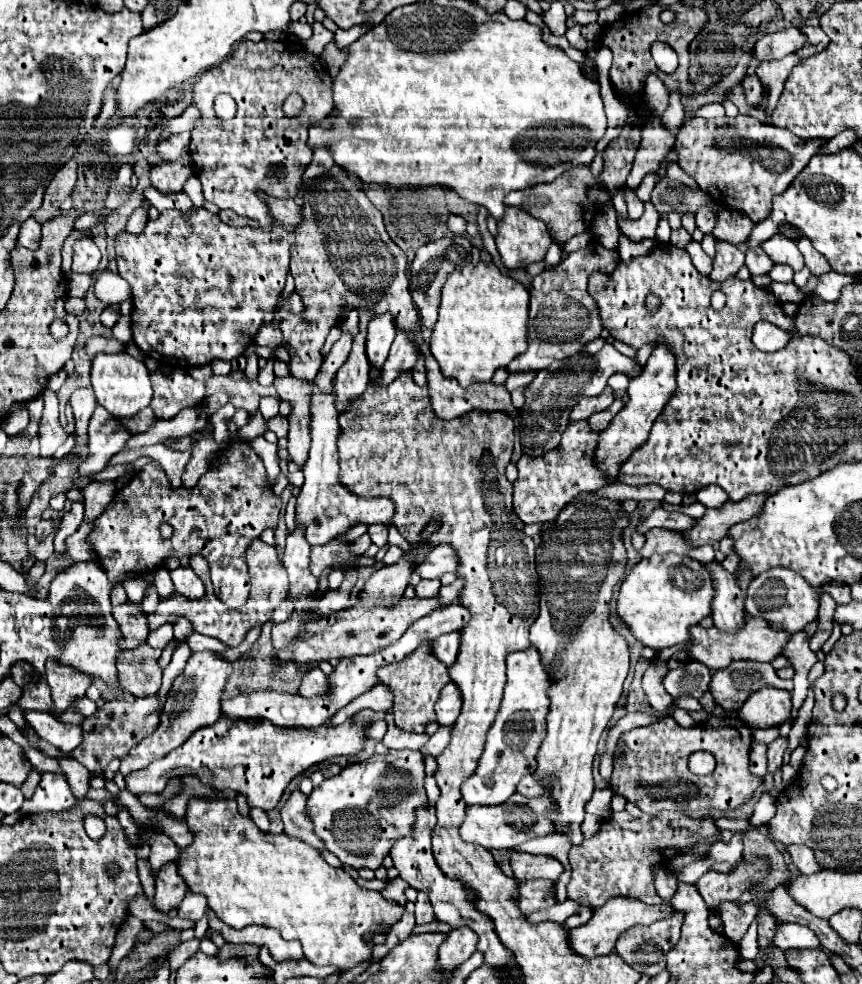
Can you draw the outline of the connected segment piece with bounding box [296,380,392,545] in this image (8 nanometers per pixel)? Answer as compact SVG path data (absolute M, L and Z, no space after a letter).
M307 380L307 383L314 389L312 447L310 447L310 457L302 469L306 481L298 495L296 521L306 525L306 539L310 545L324 545L358 521L368 523L368 525L388 523L388 519L392 519L392 501L390 499L360 499L340 485L338 451L336 451L336 439L340 435L340 425L338 425L338 413L334 407L334 395L322 395L314 380Z

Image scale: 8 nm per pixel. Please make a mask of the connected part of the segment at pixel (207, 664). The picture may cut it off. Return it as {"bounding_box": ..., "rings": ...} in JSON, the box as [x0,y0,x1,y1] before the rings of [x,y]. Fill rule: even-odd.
{"bounding_box":[120,651,232,775],"rings":[[[212,651],[194,653],[186,663],[184,673],[176,677],[172,683],[172,689],[168,693],[168,699],[160,715],[160,725],[150,737],[144,737],[136,747],[132,747],[132,751],[128,751],[128,755],[120,763],[120,773],[128,775],[132,771],[144,769],[154,759],[162,759],[172,749],[180,747],[194,731],[212,725],[220,717],[220,693],[230,673],[232,673],[232,663],[218,659]]]}

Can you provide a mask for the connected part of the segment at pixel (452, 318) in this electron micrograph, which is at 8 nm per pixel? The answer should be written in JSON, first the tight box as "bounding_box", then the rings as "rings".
{"bounding_box":[430,265,528,387],"rings":[[[464,265],[454,271],[440,301],[440,313],[430,339],[430,351],[436,357],[442,375],[454,377],[462,387],[476,381],[490,381],[494,371],[506,367],[514,357],[526,351],[526,323],[528,323],[528,289],[504,277],[496,265]]]}

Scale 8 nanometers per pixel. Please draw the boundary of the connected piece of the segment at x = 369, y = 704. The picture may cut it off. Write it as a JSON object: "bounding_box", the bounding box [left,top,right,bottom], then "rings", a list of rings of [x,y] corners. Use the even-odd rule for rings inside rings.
{"bounding_box":[332,683,392,723],"rings":[[[378,683],[376,687],[372,687],[368,693],[356,697],[352,703],[348,703],[346,707],[342,707],[334,717],[332,721],[334,723],[342,723],[348,715],[354,715],[362,709],[372,709],[372,711],[388,711],[392,709],[392,691],[384,685],[384,683]]]}

